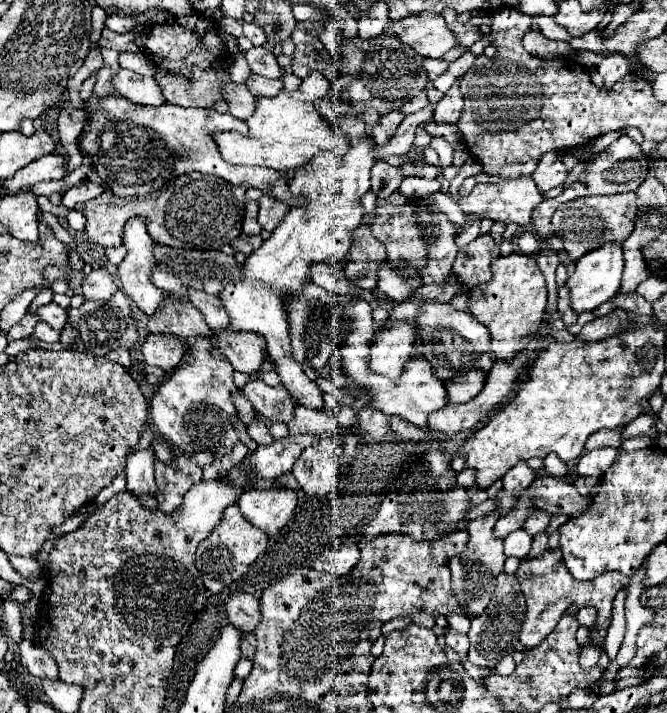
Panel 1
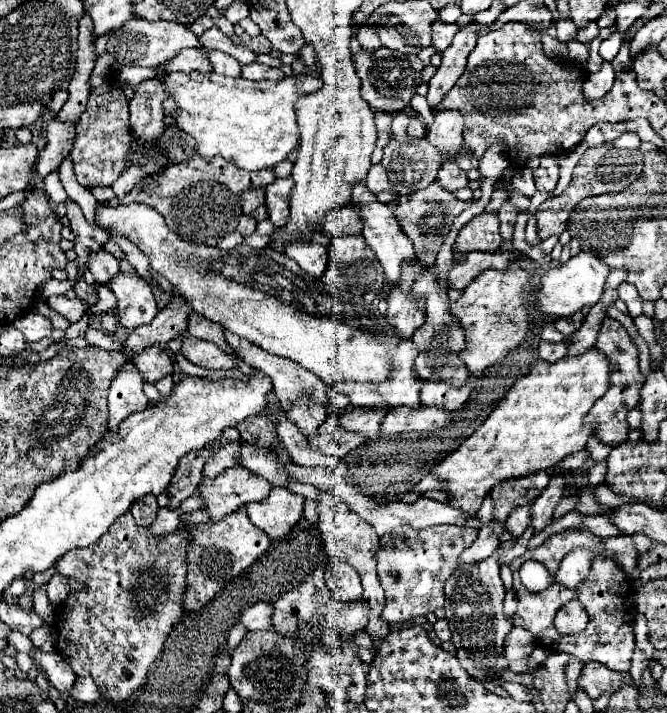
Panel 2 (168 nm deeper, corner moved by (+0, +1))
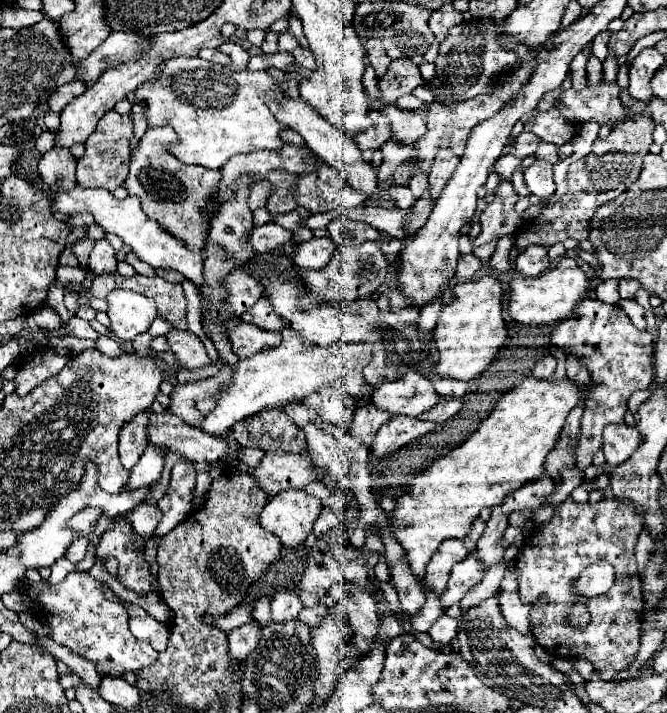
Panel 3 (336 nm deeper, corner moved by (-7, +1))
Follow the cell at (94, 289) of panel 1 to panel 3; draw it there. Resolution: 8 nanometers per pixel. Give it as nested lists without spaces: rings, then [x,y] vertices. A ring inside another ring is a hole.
[[[101,239],[95,243],[93,251],[91,251],[91,259],[89,259],[89,269],[95,275],[101,273],[113,273],[117,269],[117,259],[115,259],[115,251],[109,245],[107,239]]]

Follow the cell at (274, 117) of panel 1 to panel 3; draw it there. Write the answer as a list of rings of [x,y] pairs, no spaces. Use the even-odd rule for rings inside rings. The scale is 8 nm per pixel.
[[[177,57],[165,61],[159,77],[131,91],[127,99],[131,105],[145,105],[145,121],[149,127],[163,127],[163,125],[173,127],[179,141],[167,145],[167,151],[171,155],[175,155],[183,163],[219,169],[237,153],[251,153],[259,149],[279,151],[285,145],[279,139],[279,131],[285,129],[285,125],[277,123],[275,115],[269,111],[265,103],[265,95],[283,95],[287,91],[287,83],[289,79],[285,79],[285,83],[273,81],[271,75],[267,75],[265,71],[231,73],[229,67],[215,65],[199,57]]]

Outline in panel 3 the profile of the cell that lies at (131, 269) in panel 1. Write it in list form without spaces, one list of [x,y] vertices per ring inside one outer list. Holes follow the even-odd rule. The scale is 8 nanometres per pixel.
[[[115,289],[107,299],[107,317],[111,321],[111,331],[121,341],[133,341],[133,337],[151,327],[157,317],[157,309],[145,295]]]

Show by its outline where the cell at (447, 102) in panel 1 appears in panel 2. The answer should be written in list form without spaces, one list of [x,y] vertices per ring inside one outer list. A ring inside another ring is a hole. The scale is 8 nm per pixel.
[[[456,109],[438,111],[434,123],[428,127],[428,141],[434,143],[444,157],[450,157],[462,145],[464,115]]]

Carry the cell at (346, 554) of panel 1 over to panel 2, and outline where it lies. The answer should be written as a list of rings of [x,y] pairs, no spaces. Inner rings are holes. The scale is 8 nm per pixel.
[[[330,559],[324,567],[324,573],[326,573],[326,585],[332,591],[334,599],[340,599],[340,601],[362,599],[360,577],[354,571],[354,567],[350,567],[346,561]]]

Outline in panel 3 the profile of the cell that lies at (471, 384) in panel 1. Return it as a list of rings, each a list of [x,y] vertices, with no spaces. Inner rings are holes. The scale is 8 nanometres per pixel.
[[[441,399],[441,403],[437,403],[435,407],[431,407],[429,411],[421,413],[419,419],[425,419],[425,421],[433,421],[433,423],[443,423],[447,421],[449,417],[453,417],[459,409],[461,409],[463,401],[461,399]]]

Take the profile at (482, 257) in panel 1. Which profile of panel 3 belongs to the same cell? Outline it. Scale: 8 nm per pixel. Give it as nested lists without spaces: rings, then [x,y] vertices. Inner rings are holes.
[[[503,179],[501,185],[495,189],[495,199],[487,203],[487,209],[479,215],[481,233],[475,239],[475,245],[483,245],[487,241],[513,235],[521,227],[523,217],[517,215],[513,209],[517,201],[519,195],[513,189],[513,183]]]

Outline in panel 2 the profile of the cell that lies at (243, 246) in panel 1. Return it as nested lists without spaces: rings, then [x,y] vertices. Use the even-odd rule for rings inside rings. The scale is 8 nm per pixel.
[[[242,215],[242,219],[240,219],[236,231],[238,231],[240,235],[248,237],[248,235],[252,235],[252,233],[256,231],[256,221],[254,221],[250,215]]]

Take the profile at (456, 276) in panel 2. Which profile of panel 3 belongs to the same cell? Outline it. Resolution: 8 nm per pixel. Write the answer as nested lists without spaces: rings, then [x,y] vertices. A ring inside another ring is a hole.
[[[529,245],[521,255],[515,259],[515,269],[523,275],[539,275],[541,271],[549,269],[549,249],[543,245]]]

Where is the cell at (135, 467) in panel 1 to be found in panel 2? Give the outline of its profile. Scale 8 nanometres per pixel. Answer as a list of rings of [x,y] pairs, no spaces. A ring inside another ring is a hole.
[[[144,495],[140,499],[136,499],[130,507],[130,513],[134,515],[136,523],[138,525],[152,525],[156,513],[158,513],[158,503],[156,503],[156,497],[154,495]]]

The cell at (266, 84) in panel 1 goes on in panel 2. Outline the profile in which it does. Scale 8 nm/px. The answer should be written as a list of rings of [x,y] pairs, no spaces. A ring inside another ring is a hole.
[[[250,63],[242,67],[242,77],[250,79],[250,81],[262,81],[262,79],[272,79],[272,81],[280,81],[284,79],[284,71],[276,69],[276,67],[268,67],[262,63]]]

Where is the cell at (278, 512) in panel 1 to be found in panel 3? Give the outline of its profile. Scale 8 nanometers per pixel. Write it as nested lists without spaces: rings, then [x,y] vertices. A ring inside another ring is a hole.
[[[287,489],[267,501],[259,513],[259,523],[263,529],[275,533],[285,547],[297,547],[309,537],[321,509],[321,501],[303,489]]]

